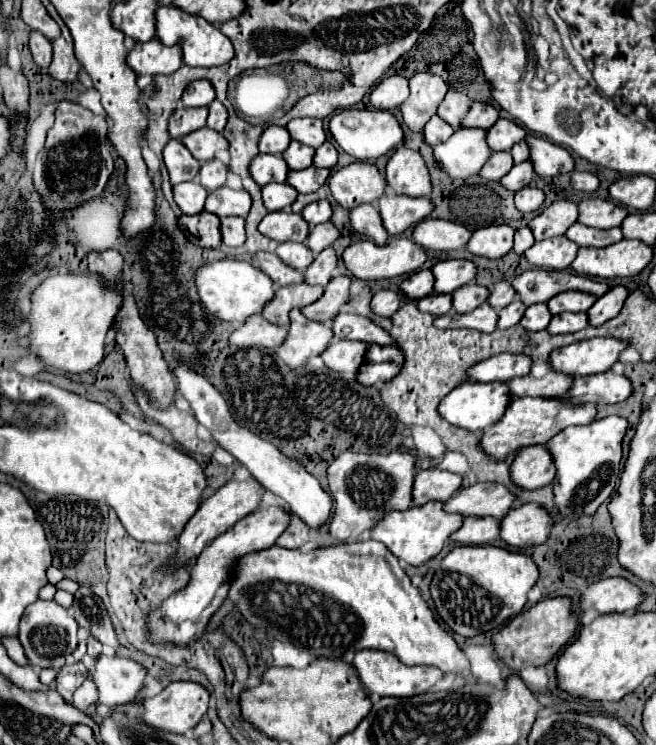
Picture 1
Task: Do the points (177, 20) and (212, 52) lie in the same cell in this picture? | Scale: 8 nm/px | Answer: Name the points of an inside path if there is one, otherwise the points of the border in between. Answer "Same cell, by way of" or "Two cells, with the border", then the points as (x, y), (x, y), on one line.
Same cell, by way of (196, 34)

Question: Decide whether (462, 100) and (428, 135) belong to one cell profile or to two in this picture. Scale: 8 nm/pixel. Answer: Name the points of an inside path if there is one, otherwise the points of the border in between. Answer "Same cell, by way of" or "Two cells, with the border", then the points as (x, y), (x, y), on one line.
Two cells, with the border (437, 114), (456, 130)

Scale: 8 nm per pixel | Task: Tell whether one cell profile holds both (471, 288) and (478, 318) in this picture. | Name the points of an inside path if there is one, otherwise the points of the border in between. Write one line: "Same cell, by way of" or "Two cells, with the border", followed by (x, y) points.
Two cells, with the border (452, 310), (460, 314), (469, 313), (469, 311), (487, 302)

